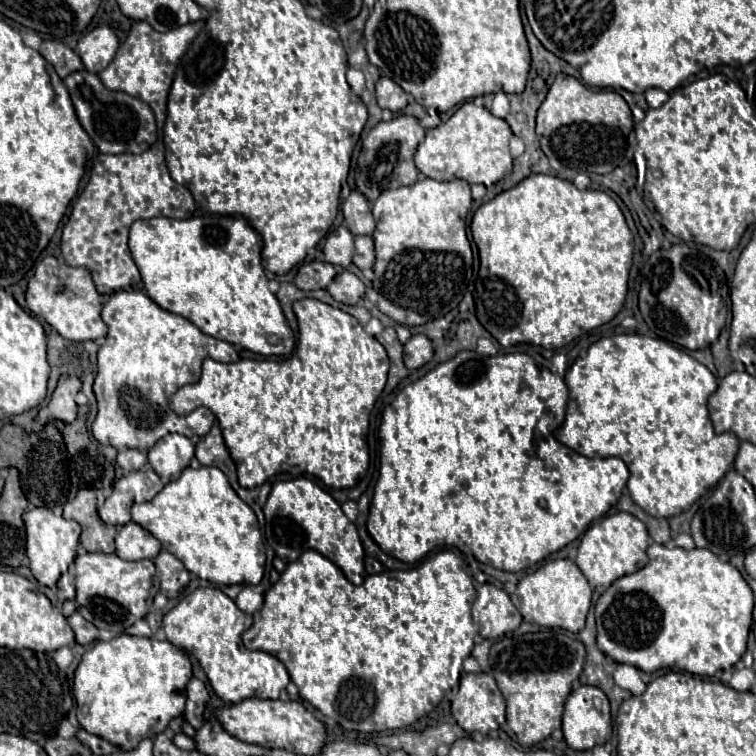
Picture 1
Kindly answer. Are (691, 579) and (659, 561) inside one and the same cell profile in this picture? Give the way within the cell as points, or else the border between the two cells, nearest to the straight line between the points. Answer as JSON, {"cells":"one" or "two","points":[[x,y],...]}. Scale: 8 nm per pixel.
{"cells":"one","points":[[681,590]]}

